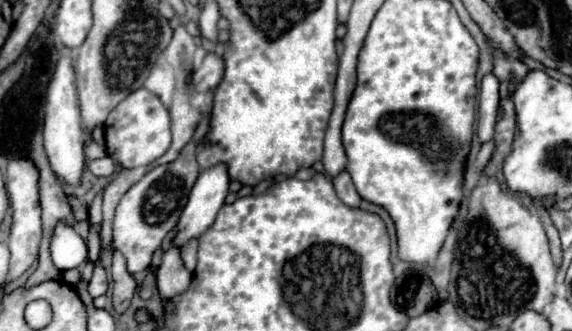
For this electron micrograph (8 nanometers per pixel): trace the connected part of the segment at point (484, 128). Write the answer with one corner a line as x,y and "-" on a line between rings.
488,73
482,79
480,85
480,119
478,119
478,137
482,143
490,141
494,135
494,125
496,125
496,113
498,113
498,87
500,81
494,73

